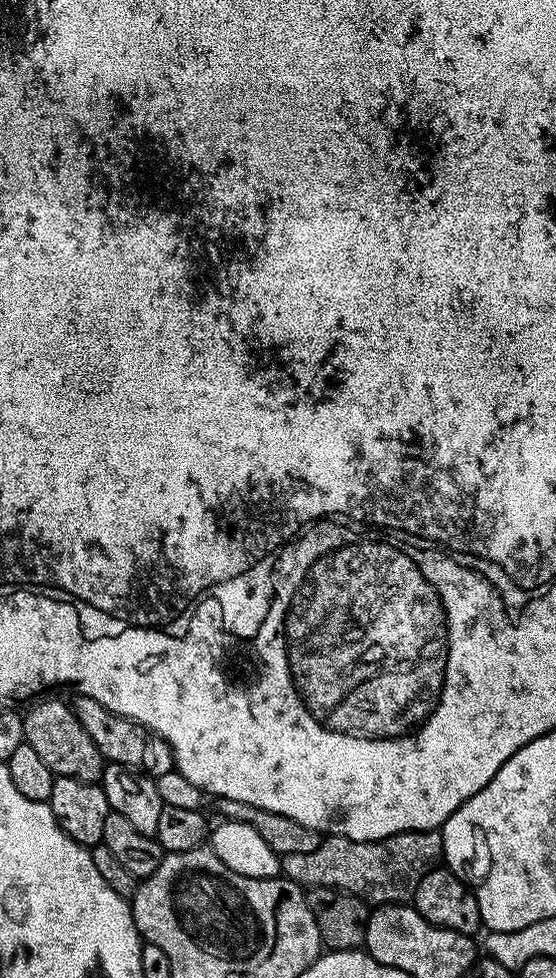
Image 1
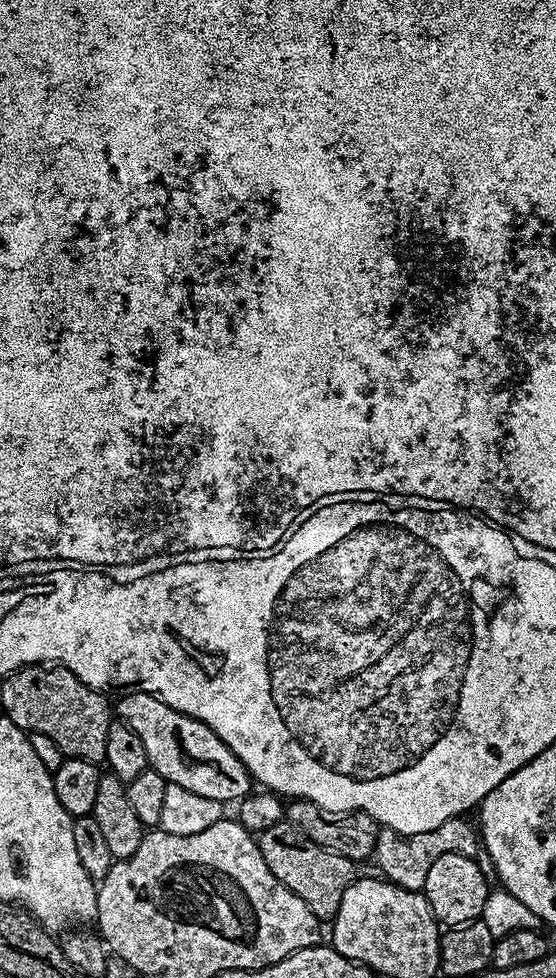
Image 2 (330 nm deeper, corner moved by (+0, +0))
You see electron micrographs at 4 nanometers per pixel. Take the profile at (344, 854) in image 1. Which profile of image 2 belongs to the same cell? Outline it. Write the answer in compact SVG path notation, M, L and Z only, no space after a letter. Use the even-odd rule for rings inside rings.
M457 818L442 822L429 832L422 834L410 834L404 836L396 832L393 828L381 827L376 843L374 861L380 867L379 875L383 879L405 888L411 892L421 891L426 882L426 874L430 874L430 866L434 866L437 858L442 858L442 854L462 854L463 856L475 857L476 851L479 853L482 848L482 841L477 829L467 824L467 819Z

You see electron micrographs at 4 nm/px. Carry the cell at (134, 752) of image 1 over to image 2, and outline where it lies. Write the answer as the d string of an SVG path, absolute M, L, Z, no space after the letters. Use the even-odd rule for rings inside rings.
M128 690L121 696L124 697L114 704L115 715L138 734L146 749L149 768L162 774L168 784L221 802L239 802L253 791L254 781L246 766L242 766L238 754L234 754L210 726L166 706L166 702L149 692Z

